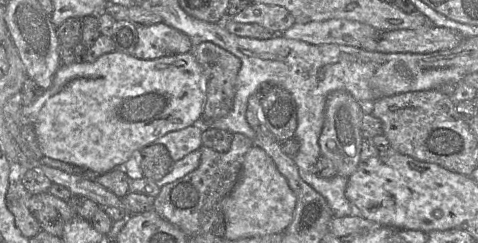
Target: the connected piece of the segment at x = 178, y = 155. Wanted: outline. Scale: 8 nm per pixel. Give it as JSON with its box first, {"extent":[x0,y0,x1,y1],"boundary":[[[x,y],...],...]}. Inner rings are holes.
{"extent":[155,124,202,162],"boundary":[[[193,124],[184,129],[165,134],[158,138],[155,143],[164,145],[172,160],[177,162],[189,153],[200,149],[202,130],[201,124]]]}

